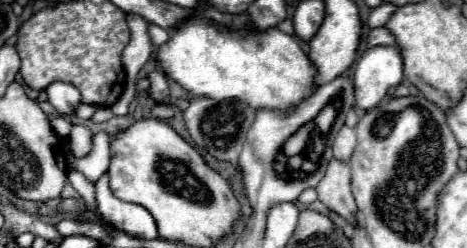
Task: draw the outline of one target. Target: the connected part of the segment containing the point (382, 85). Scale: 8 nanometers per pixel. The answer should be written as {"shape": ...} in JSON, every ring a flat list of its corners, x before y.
{"shape":[[395,45,367,49,355,67,353,81,355,81,355,105,363,111,373,109,389,93,391,87,397,87,403,81,403,59,399,49]]}

